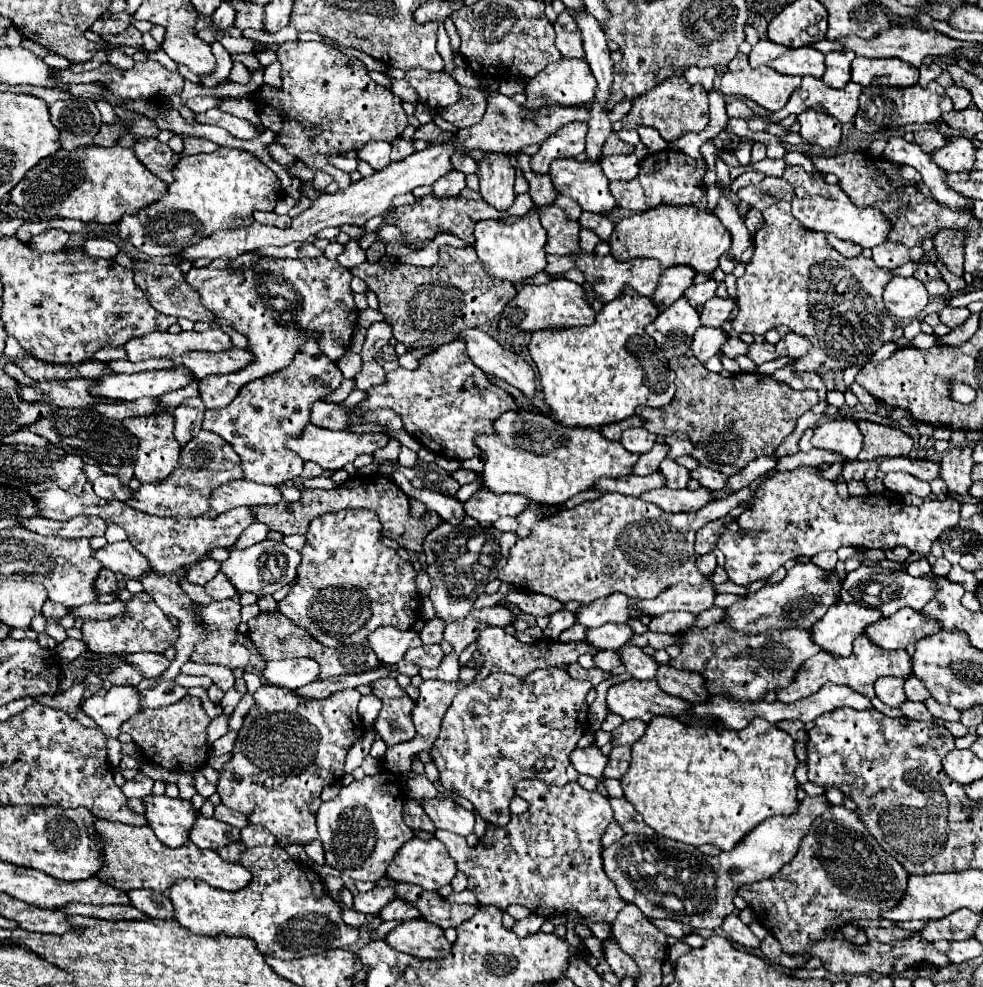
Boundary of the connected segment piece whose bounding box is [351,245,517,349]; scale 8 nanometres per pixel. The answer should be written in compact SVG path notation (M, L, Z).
M443 245L439 247L439 261L433 267L397 261L385 271L379 261L367 261L353 267L351 275L363 279L369 291L379 297L379 311L393 325L395 339L405 343L407 349L441 347L443 343L457 341L461 331L493 321L517 293L517 287L501 285L501 281L489 281L485 277L473 247L455 249Z

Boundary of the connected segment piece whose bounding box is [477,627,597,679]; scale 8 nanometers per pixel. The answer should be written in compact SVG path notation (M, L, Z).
M483 629L477 637L477 649L483 655L483 667L477 675L477 679L485 679L485 675L495 673L495 671L507 671L515 677L525 677L533 673L535 669L545 669L545 667L567 667L571 663L577 663L577 659L583 653L597 653L597 647L589 645L587 641L577 641L577 643L561 643L561 641L551 641L551 639L541 639L537 643L521 643L513 635L507 635L505 629Z

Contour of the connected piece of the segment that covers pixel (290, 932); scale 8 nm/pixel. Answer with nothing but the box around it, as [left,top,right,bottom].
[169,845,359,961]

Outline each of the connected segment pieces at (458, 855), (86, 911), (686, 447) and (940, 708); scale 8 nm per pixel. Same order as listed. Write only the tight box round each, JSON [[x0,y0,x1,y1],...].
[[435,781,625,923],[61,905,149,921],[665,436,695,459],[925,697,961,721]]

